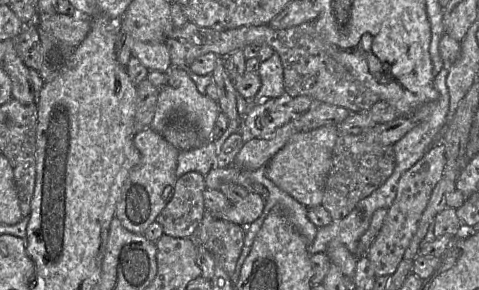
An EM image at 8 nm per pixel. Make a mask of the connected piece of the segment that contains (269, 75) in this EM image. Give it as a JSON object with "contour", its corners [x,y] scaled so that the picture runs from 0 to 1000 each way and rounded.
{"contour":[[[578,179],[543,217],[537,252],[545,300],[526,341],[516,341],[516,390],[530,362],[564,338],[595,338],[591,228]]]}

